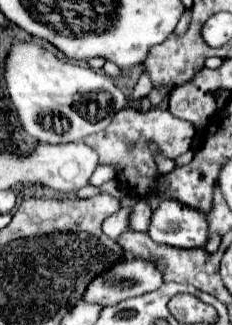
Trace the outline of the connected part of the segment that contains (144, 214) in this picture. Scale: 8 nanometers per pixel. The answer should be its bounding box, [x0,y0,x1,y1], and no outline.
[130,201,152,231]

